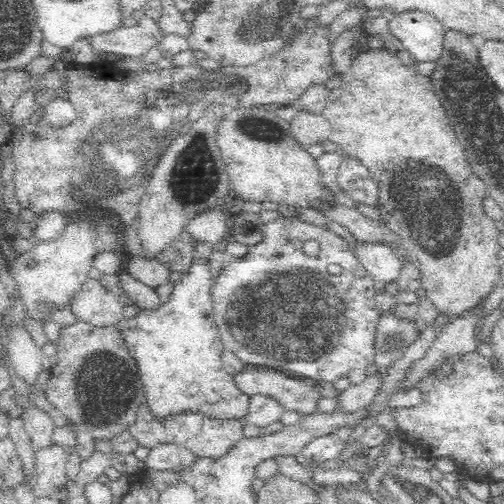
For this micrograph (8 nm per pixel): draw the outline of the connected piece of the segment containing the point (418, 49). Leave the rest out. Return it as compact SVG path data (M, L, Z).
M412 11L389 17L389 29L417 62L437 62L444 52L445 28L431 14Z

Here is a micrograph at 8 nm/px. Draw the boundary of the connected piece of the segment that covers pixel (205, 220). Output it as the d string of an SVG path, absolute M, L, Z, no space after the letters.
M230 213L202 214L190 222L186 228L194 242L214 247L220 240L229 236Z

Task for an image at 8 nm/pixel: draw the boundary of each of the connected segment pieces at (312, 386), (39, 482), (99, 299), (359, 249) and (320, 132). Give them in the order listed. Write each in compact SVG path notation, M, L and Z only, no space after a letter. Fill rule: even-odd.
M246 368L243 373L233 376L236 386L242 392L249 394L251 397L264 396L276 401L282 410L290 410L290 412L296 412L300 416L308 416L316 413L318 410L318 404L322 400L322 394L316 390L316 384L305 379L290 378L289 375L280 373L275 370L260 369L260 368Z
M54 444L35 454L32 470L25 474L24 480L32 496L57 498L68 480L67 457L64 449Z
M100 277L87 278L83 282L71 309L80 320L93 325L116 325L124 318L125 303L102 285Z
M374 242L358 244L354 247L362 264L376 282L383 282L386 285L392 284L400 278L402 260L392 246L384 242Z
M300 112L290 123L290 135L304 151L307 151L310 146L329 141L328 121L321 116L311 116L306 112Z

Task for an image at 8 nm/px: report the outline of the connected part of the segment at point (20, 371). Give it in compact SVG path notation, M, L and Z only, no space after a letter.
M11 326L8 333L7 349L14 375L35 386L37 375L42 371L41 348L25 328Z

